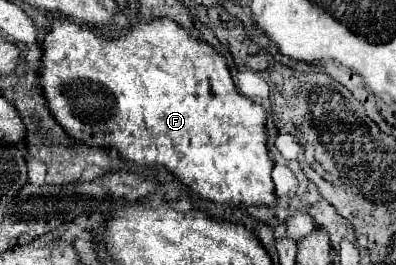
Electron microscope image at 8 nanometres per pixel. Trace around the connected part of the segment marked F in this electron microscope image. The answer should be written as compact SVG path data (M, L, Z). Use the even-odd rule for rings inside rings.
M56 18L52 26L46 32L44 38L44 56L42 56L42 94L48 102L48 108L52 116L62 124L62 128L74 136L76 140L84 142L86 146L98 146L98 148L114 148L120 152L120 156L130 164L144 164L144 166L162 166L170 174L174 174L184 186L188 186L198 198L210 200L216 204L232 202L232 204L248 204L248 206L276 206L276 194L274 194L274 182L272 182L272 160L268 158L266 148L266 114L264 108L250 98L236 92L236 84L230 76L230 70L226 66L226 60L214 52L212 46L206 42L200 42L192 38L184 28L180 28L170 18L158 18L150 20L146 24L138 24L126 32L126 36L108 40L92 32L92 28L80 26L76 22L70 22L68 18Z

